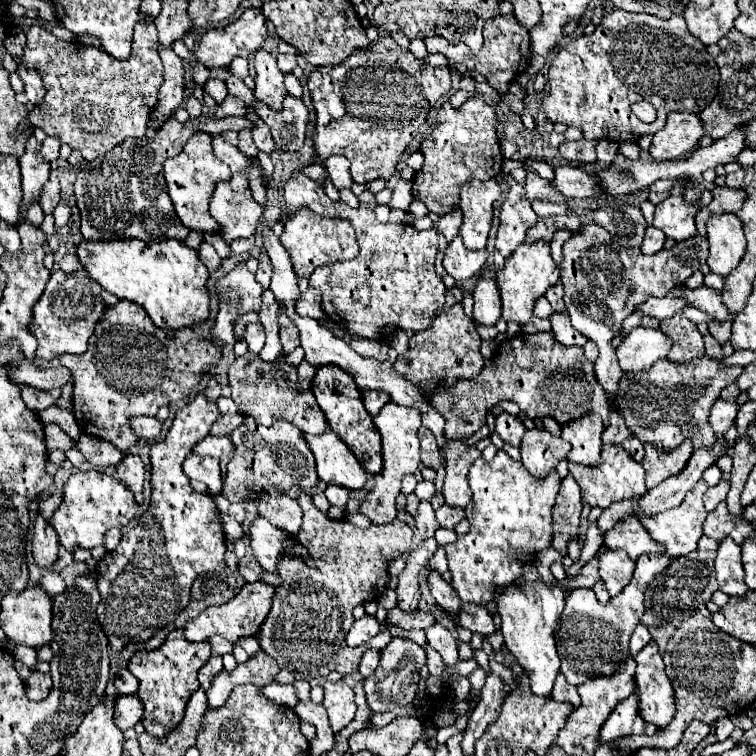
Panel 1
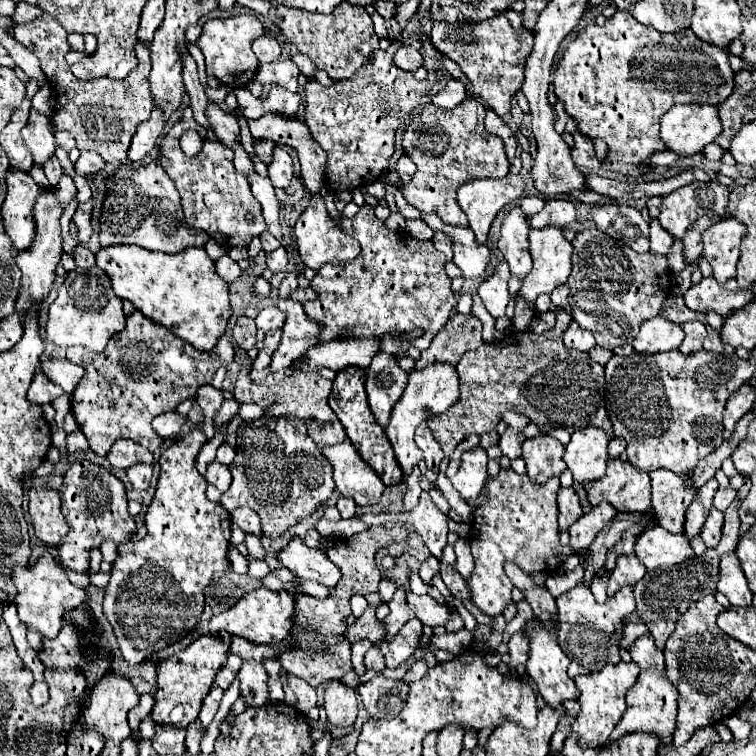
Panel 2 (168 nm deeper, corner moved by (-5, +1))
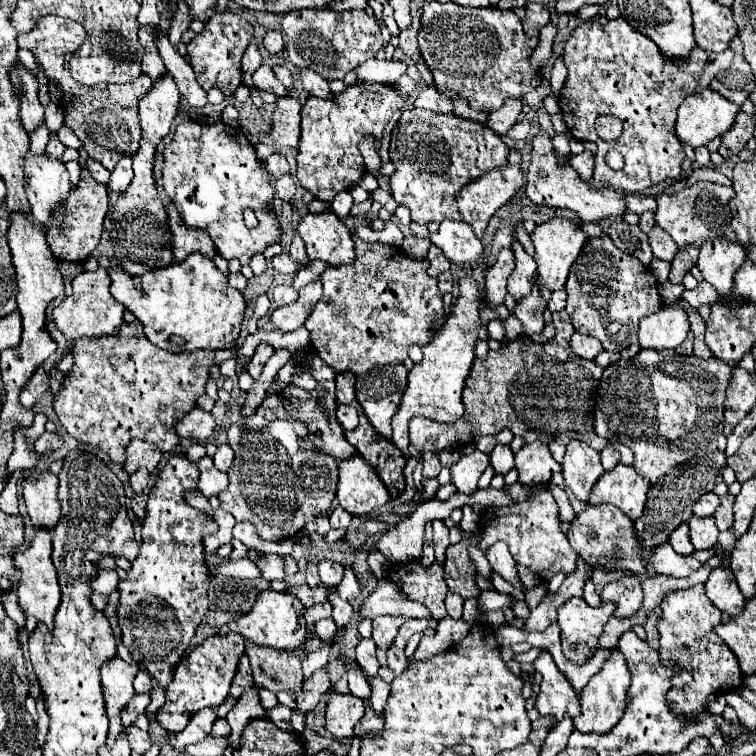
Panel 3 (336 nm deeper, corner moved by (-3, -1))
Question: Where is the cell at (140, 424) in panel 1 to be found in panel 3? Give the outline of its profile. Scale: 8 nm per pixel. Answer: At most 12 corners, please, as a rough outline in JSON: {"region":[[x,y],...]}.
{"region":[[195,407],[175,425],[179,437],[207,441],[215,433],[211,413]]}

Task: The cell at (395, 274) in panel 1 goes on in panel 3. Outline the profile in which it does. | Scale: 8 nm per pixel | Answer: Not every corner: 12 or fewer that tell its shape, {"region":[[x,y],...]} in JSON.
{"region":[[353,235],[321,273],[317,355],[365,373],[443,317],[427,259]]}

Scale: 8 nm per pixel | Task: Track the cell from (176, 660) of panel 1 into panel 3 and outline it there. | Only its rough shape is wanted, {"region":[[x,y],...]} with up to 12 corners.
{"region":[[215,635],[183,659],[157,713],[179,733],[229,695],[245,639]]}

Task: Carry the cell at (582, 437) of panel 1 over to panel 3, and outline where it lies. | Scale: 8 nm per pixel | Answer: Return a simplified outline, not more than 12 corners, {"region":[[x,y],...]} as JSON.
{"region":[[583,441],[567,445],[565,485],[583,503],[603,475],[599,453]]}

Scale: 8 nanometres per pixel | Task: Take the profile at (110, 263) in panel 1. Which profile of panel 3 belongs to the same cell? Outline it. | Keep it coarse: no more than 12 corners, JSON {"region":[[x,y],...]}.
{"region":[[211,259],[111,295],[171,353],[231,349],[247,303]]}

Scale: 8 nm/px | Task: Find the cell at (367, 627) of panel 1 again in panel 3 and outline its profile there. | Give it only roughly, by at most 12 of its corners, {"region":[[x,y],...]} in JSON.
{"region":[[359,669],[349,671],[349,691],[359,699],[371,697],[371,687]]}

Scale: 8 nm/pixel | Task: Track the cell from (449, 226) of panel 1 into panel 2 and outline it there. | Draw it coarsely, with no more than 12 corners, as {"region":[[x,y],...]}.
{"region":[[435,231],[433,243],[447,259],[451,259],[451,247],[443,231]]}

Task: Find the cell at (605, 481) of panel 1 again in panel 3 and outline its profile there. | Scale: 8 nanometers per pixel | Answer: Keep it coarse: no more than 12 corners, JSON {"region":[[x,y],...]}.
{"region":[[619,463],[591,491],[591,505],[611,503],[629,519],[643,515],[649,481]]}

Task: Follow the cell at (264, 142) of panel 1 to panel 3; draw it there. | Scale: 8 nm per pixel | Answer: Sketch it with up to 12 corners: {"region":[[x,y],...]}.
{"region":[[283,175],[275,181],[275,193],[281,201],[295,195],[295,179]]}

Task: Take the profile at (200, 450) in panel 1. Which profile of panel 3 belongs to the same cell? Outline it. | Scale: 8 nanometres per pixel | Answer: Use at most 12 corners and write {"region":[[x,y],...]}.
{"region":[[219,445],[213,455],[215,467],[227,471],[233,461],[233,449]]}

